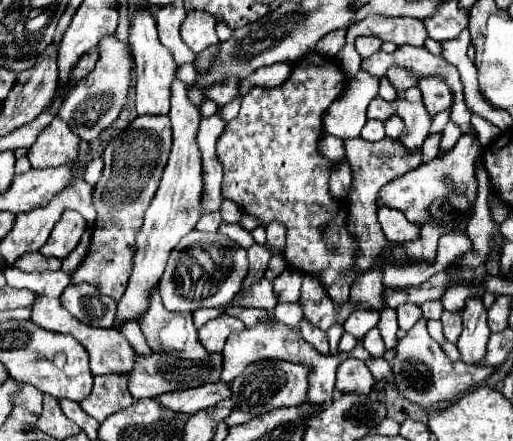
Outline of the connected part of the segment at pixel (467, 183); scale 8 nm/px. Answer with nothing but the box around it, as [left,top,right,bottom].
[379,134,481,222]

